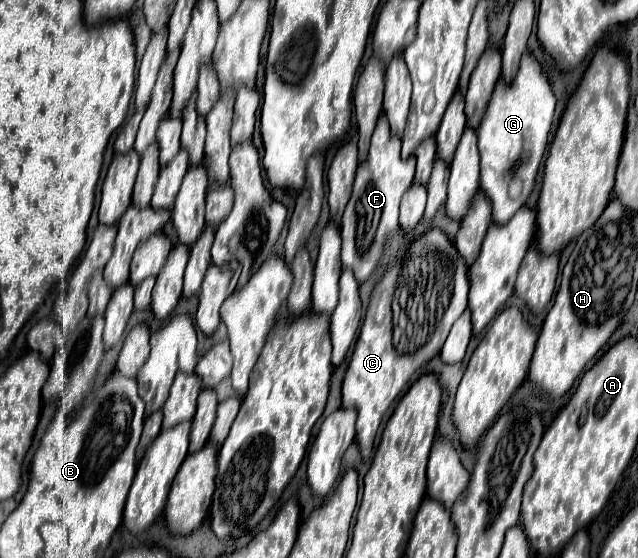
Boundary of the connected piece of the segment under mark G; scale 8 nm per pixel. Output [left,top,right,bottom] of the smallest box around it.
[476,53,556,225]

